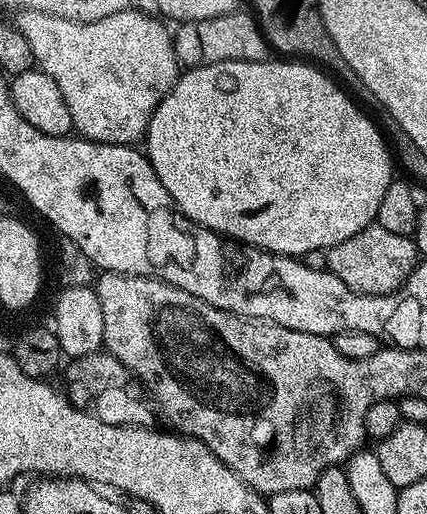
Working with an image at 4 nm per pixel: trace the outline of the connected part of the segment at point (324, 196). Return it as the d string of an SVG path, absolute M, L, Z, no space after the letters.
M299 59L279 60L283 61L218 61L212 65L196 65L180 72L175 86L165 95L165 99L161 99L149 119L145 152L157 179L161 179L172 206L186 220L196 221L204 229L212 229L214 233L221 233L233 241L243 242L244 245L255 245L271 253L280 253L282 257L301 259L305 251L329 250L337 243L345 243L349 235L357 235L357 231L373 224L377 207L381 207L381 198L385 196L385 191L389 191L393 180L393 153L390 148L387 150L388 138L386 141L382 131L347 98L348 90L338 89L323 74L326 72L322 68Z

